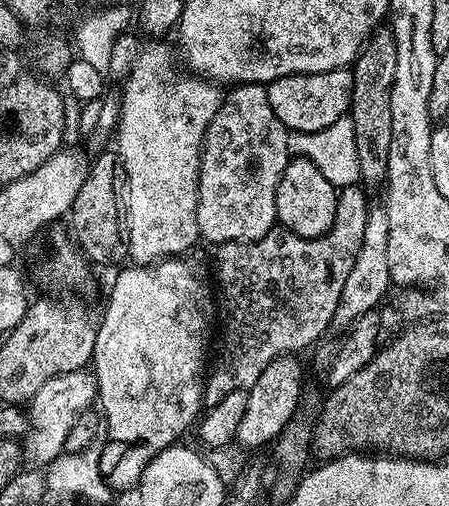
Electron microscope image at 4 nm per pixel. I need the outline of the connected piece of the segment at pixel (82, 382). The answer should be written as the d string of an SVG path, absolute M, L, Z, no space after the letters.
M87 369L56 374L50 380L46 380L46 384L42 384L42 388L38 388L38 392L26 406L28 424L31 430L22 439L25 463L36 468L46 468L56 457L65 453L64 445L66 444L66 436L70 436L70 428L74 428L74 424L84 413L93 409L97 398L97 378L95 373L89 372Z

